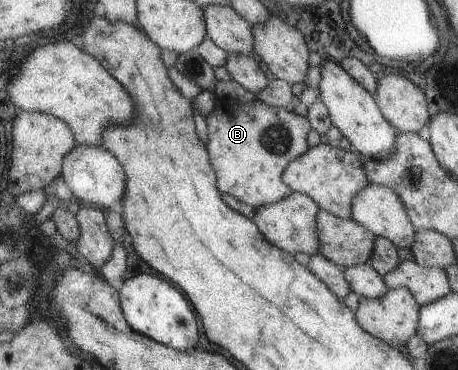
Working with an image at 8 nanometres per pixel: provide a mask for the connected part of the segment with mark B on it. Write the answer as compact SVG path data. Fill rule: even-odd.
M259 99L235 105L217 101L206 117L208 150L219 177L219 189L251 205L255 210L289 197L292 189L283 179L286 167L295 158L306 154L312 123L306 116L289 109L270 106Z

